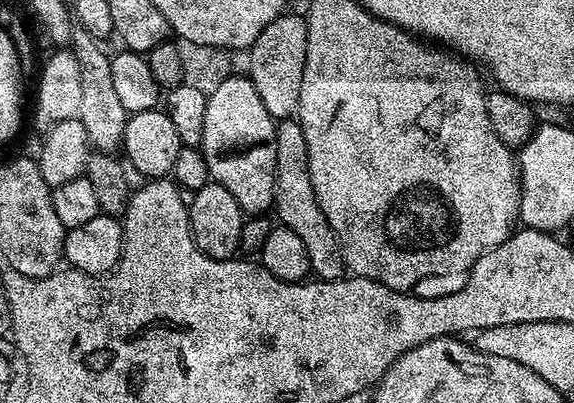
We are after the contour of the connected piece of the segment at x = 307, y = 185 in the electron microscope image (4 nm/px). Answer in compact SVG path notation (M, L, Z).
M283 119L277 122L275 137L275 201L273 210L283 226L294 230L306 248L311 272L321 282L338 280L346 273L344 258L336 234L330 229L321 206L318 205L314 187L310 182L309 154L306 150L306 137L299 120Z

